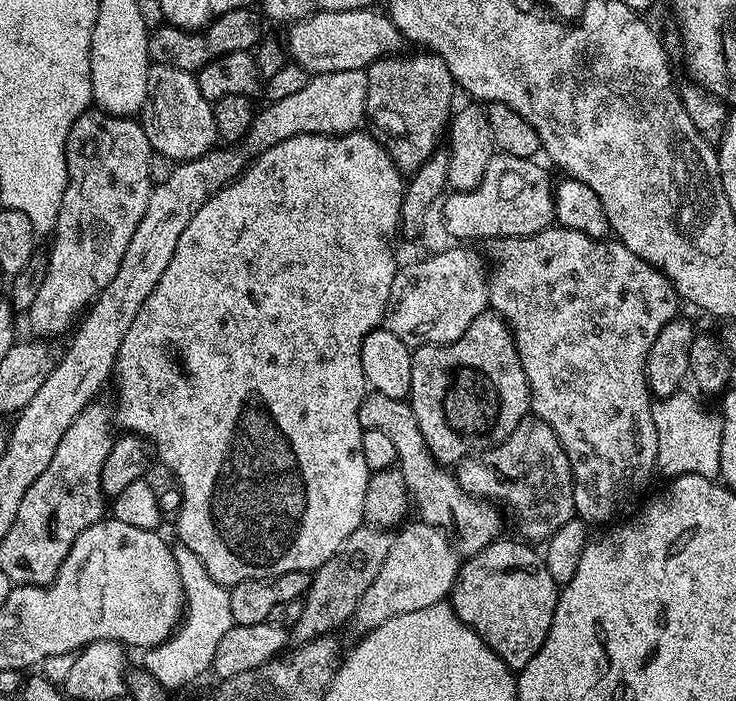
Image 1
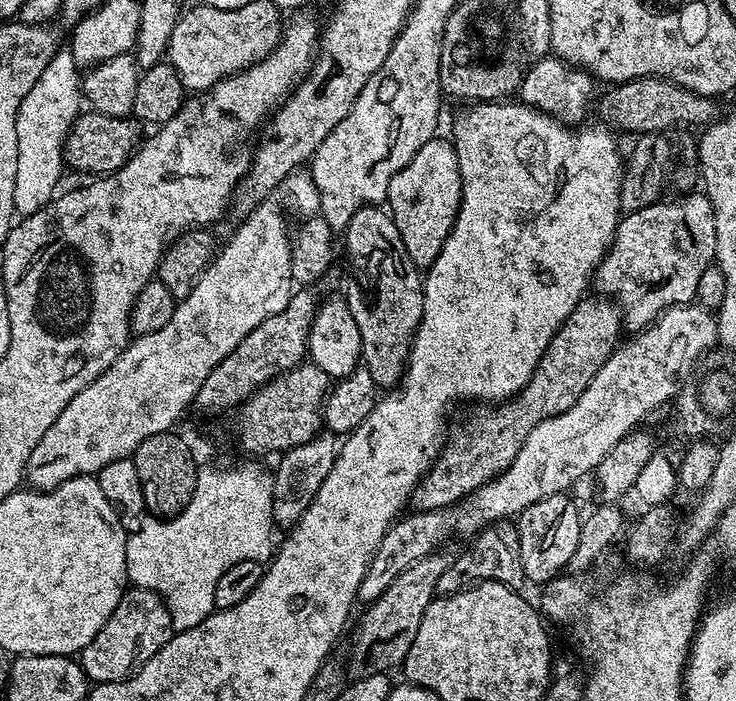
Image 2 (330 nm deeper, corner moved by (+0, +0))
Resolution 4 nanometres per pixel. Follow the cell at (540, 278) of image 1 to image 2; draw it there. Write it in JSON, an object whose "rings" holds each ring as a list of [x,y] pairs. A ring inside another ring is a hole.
{"rings":[[[697,194],[677,204],[657,202],[642,210],[627,213],[621,219],[604,260],[596,267],[594,288],[599,295],[616,301],[624,316],[624,332],[635,334],[649,328],[667,308],[677,304],[690,304],[696,300],[698,281],[702,273],[713,267],[716,259],[716,231],[714,210],[707,196]]]}

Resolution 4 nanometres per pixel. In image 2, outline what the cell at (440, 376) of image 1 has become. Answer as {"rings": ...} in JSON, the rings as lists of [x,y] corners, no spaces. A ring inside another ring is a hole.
{"rings":[[[599,294],[591,296],[580,300],[578,306],[574,306],[572,313],[564,319],[562,326],[554,334],[550,346],[542,354],[536,373],[532,375],[530,382],[526,382],[519,396],[513,396],[511,400],[505,400],[495,406],[477,407],[480,409],[473,416],[466,417],[453,432],[451,429],[447,433],[444,447],[440,450],[440,457],[433,462],[431,468],[420,479],[420,485],[412,492],[410,504],[413,509],[421,512],[435,512],[447,509],[449,507],[447,504],[458,503],[459,505],[486,482],[501,476],[508,469],[510,462],[518,458],[518,450],[522,450],[526,438],[530,438],[530,432],[534,430],[534,426],[538,426],[538,422],[570,410],[570,406],[574,406],[574,402],[582,398],[582,390],[590,386],[594,374],[598,374],[600,367],[616,351],[624,332],[624,316],[620,313],[616,301]]]}

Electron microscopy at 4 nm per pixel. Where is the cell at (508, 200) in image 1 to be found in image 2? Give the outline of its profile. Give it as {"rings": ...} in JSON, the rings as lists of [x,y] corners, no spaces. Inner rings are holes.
{"rings":[[[433,138],[425,142],[422,150],[410,158],[401,172],[390,180],[386,201],[387,211],[402,234],[406,254],[417,268],[427,269],[433,264],[450,234],[462,202],[464,179],[460,173],[456,145],[451,139]]]}

